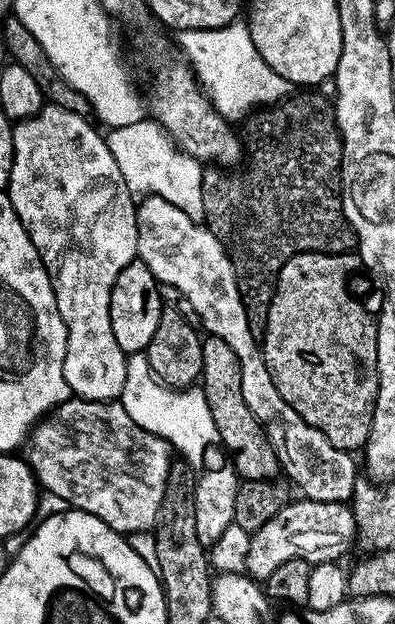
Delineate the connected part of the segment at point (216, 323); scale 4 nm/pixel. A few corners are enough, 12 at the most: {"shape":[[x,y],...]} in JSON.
{"shape":[[137,204],[138,260],[230,343],[242,399],[307,500],[351,502],[353,454],[274,387],[207,225]]}

